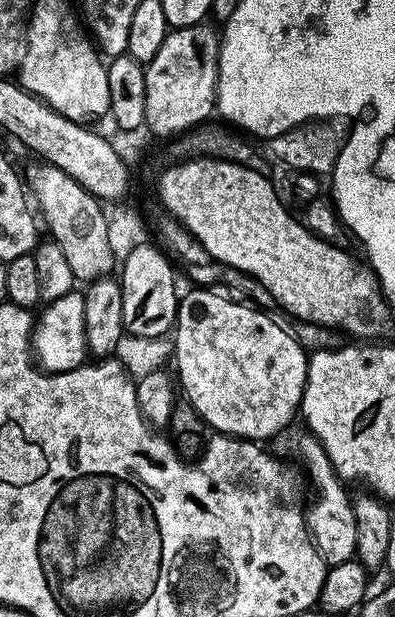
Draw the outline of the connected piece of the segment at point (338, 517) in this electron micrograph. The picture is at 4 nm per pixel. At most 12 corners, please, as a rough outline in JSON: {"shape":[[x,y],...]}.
{"shape":[[301,431],[275,442],[293,449],[313,495],[306,524],[328,567],[353,560],[352,497],[326,451]]}

